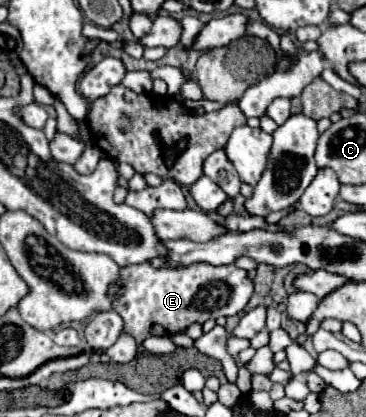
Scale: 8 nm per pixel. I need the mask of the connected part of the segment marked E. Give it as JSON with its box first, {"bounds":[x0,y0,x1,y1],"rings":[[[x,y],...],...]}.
{"bounds":[114,263,254,351],"rings":[[[140,263],[120,269],[120,281],[124,285],[124,295],[116,299],[114,311],[124,319],[124,333],[130,333],[138,341],[142,351],[142,341],[150,335],[164,337],[186,329],[192,323],[206,323],[208,319],[232,317],[240,313],[254,293],[254,281],[244,269],[234,265],[178,265],[178,267],[154,267],[152,263]]]}

